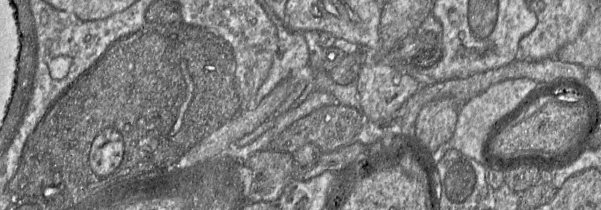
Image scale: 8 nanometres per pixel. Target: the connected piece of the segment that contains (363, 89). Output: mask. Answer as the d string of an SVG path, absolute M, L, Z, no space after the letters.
M366 56L356 80L361 112L366 120L386 119L396 113L415 94L421 84L409 74L387 63L378 63Z

